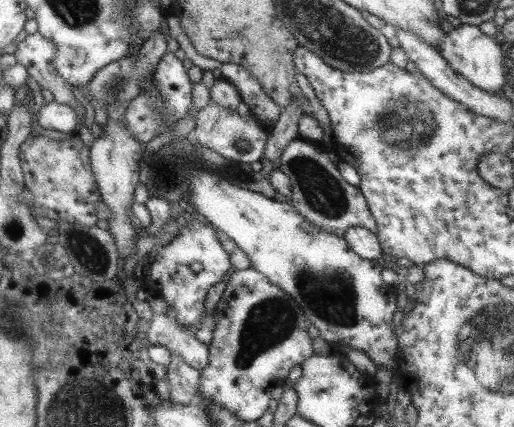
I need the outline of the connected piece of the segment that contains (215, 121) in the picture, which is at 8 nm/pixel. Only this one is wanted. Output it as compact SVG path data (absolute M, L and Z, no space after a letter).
M209 101L204 108L198 109L193 120L194 128L187 133L187 137L196 139L200 145L211 149L214 153L229 160L249 164L262 158L268 129L262 127L251 114L248 115L248 118L242 119L236 111L229 111L229 109L224 109Z

